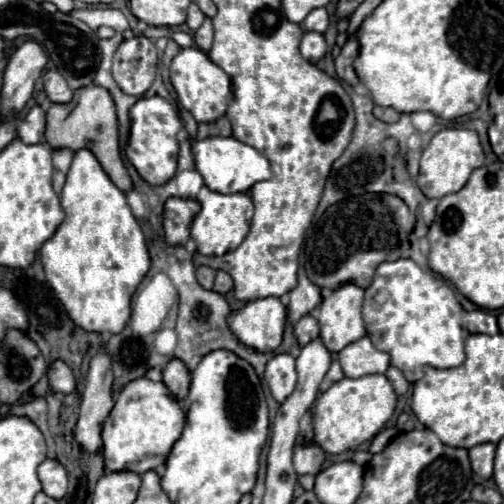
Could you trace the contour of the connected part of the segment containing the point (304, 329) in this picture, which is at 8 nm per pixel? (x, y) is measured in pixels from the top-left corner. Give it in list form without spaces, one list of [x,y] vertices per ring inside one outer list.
[[[306,314],[302,316],[296,324],[294,324],[294,334],[302,344],[308,344],[310,340],[314,340],[314,336],[318,336],[318,320],[312,316],[312,314]]]

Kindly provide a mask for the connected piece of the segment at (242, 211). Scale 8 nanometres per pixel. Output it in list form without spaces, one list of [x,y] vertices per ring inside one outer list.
[[[206,186],[198,192],[198,202],[202,204],[202,210],[192,222],[192,238],[198,246],[198,254],[202,256],[222,256],[228,250],[234,250],[242,244],[242,240],[248,236],[250,222],[254,216],[252,198],[246,192],[238,194],[220,194]]]

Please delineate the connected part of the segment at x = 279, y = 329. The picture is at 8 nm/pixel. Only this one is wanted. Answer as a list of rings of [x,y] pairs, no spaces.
[[[260,298],[248,302],[230,320],[230,330],[238,340],[258,352],[274,352],[284,334],[286,308],[280,298]]]

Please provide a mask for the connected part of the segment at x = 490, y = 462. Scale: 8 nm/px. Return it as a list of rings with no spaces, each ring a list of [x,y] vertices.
[[[478,444],[474,448],[470,448],[470,462],[474,472],[480,478],[490,478],[492,476],[492,466],[494,466],[494,452],[496,452],[496,444]]]

